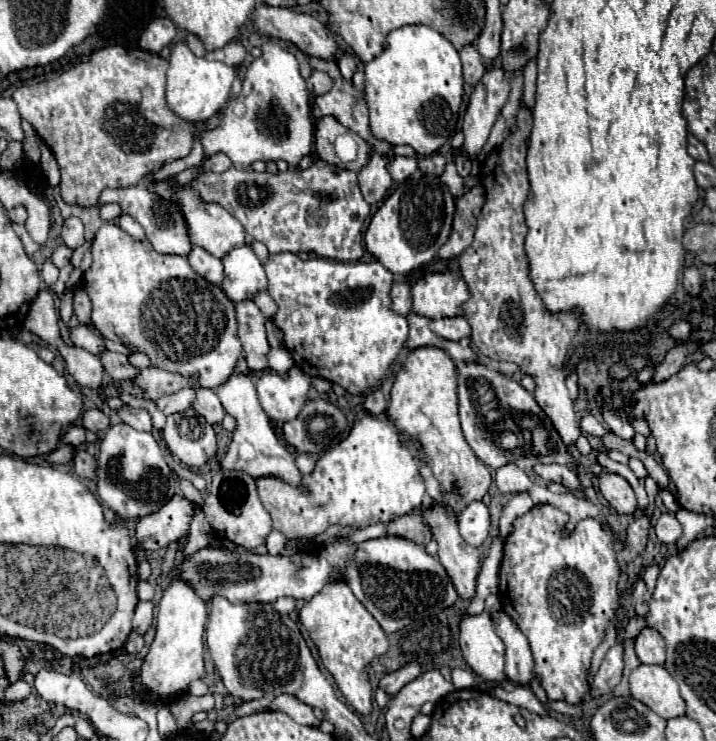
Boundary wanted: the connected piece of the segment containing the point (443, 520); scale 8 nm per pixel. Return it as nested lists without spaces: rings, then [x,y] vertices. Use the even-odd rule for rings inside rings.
[[[436,506],[432,510],[426,512],[426,520],[434,532],[434,540],[438,542],[438,558],[440,558],[440,564],[446,568],[448,576],[452,578],[454,586],[456,586],[456,592],[462,600],[470,602],[476,594],[476,584],[478,584],[478,570],[482,570],[482,554],[476,546],[470,546],[464,542],[464,538],[460,536],[458,532],[458,524],[452,516],[446,514],[446,510],[442,506]]]

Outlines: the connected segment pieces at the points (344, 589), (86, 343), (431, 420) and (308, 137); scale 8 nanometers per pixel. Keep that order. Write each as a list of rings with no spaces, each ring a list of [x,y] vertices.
[[[344,580],[326,584],[310,602],[300,608],[300,622],[316,644],[322,664],[334,676],[346,702],[362,716],[372,714],[372,686],[366,666],[388,650],[388,638],[372,614],[354,598]]]
[[[80,324],[80,326],[72,328],[72,330],[70,330],[70,338],[72,338],[74,346],[84,348],[84,350],[88,350],[88,352],[92,352],[92,354],[102,356],[102,354],[106,352],[104,338],[102,338],[92,326],[84,326],[84,324]]]
[[[422,346],[408,354],[404,366],[396,374],[386,416],[394,420],[400,432],[422,442],[422,452],[430,462],[434,478],[442,486],[444,500],[454,512],[464,510],[474,500],[482,500],[492,480],[488,466],[476,458],[462,438],[458,422],[458,372],[456,362],[448,352],[434,346]]]
[[[276,42],[262,44],[260,58],[252,60],[246,68],[242,92],[228,102],[218,128],[202,136],[204,154],[224,152],[238,170],[250,168],[252,162],[286,160],[290,166],[312,152],[314,120],[310,114],[310,94],[300,76],[296,58]]]

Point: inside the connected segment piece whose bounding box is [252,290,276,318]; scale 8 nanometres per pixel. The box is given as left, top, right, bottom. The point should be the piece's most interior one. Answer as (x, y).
(262, 299)

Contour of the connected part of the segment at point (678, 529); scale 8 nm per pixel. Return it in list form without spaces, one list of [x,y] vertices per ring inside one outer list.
[[[662,514],[654,526],[660,544],[676,544],[682,536],[682,526],[674,514]]]

